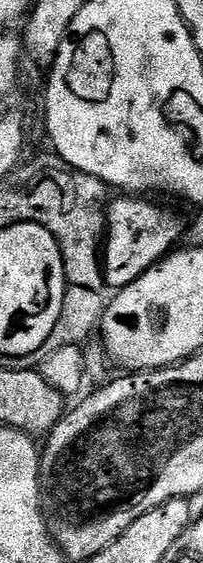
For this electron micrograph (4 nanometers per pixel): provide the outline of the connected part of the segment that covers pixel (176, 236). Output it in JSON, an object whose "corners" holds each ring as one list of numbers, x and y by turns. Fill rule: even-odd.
{"corners":[[116,197,108,204,106,216,106,242,102,247,102,262,104,265,104,281,109,288,119,289,130,285,142,273,149,271,155,263,159,263,181,242,186,226,185,220,180,220,172,211,151,203,148,197]]}

